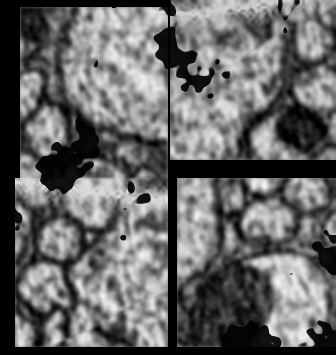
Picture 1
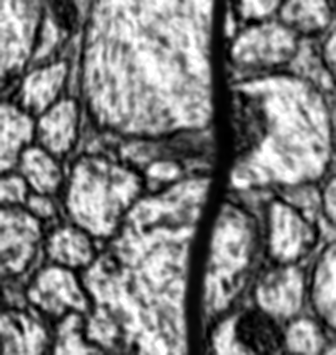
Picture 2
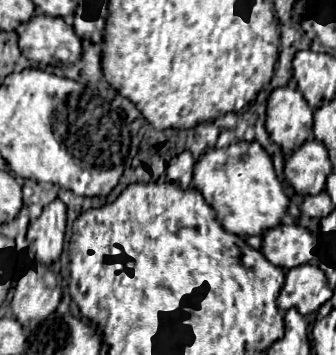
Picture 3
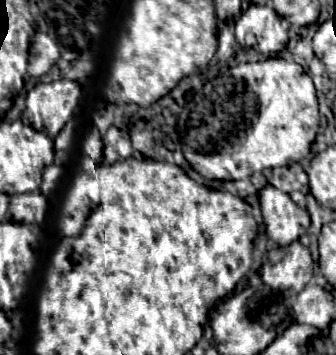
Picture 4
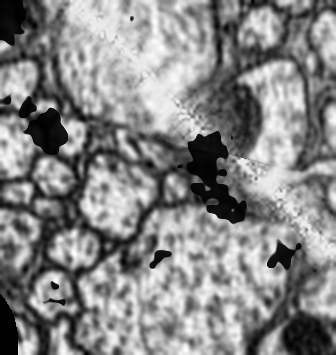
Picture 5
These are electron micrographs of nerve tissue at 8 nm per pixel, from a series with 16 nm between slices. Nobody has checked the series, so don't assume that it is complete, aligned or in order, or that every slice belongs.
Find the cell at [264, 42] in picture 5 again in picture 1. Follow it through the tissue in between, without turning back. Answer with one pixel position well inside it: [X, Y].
[272, 213]

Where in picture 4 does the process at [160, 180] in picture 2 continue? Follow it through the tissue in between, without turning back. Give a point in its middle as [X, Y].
[118, 144]

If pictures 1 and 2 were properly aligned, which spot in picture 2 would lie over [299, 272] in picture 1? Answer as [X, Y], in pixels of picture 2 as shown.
[297, 98]

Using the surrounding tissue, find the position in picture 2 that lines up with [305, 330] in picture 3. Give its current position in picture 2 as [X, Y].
[56, 332]

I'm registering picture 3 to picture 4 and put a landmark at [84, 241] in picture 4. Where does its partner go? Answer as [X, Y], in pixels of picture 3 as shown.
[221, 235]

